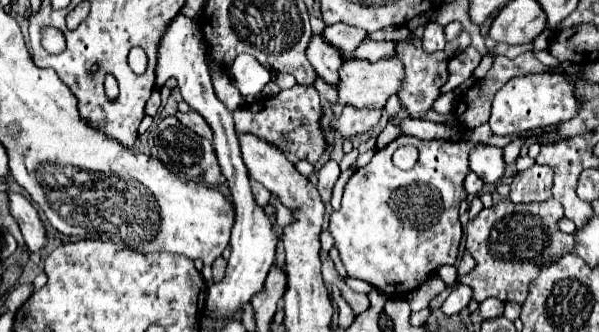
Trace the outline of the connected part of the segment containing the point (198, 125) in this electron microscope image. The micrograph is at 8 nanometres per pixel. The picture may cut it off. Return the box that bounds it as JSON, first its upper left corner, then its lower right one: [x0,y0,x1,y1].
[176,111,212,141]

